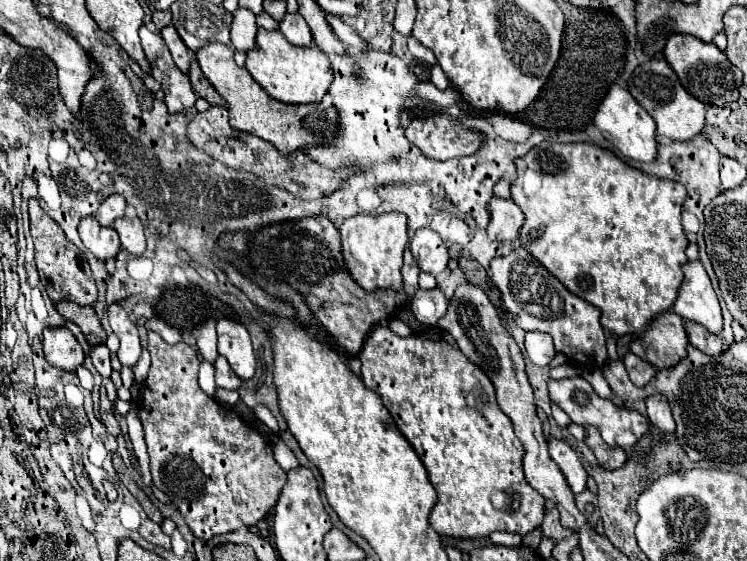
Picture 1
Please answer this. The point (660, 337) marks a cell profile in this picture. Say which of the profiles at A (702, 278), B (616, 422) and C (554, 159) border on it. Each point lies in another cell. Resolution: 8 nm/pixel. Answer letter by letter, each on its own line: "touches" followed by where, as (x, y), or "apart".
A: touches (678, 314)
B: apart
C: touches (652, 321)

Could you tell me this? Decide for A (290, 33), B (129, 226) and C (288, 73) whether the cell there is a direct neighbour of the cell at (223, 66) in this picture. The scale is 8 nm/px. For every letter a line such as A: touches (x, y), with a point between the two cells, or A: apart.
A: apart
B: apart
C: touches (272, 96)

